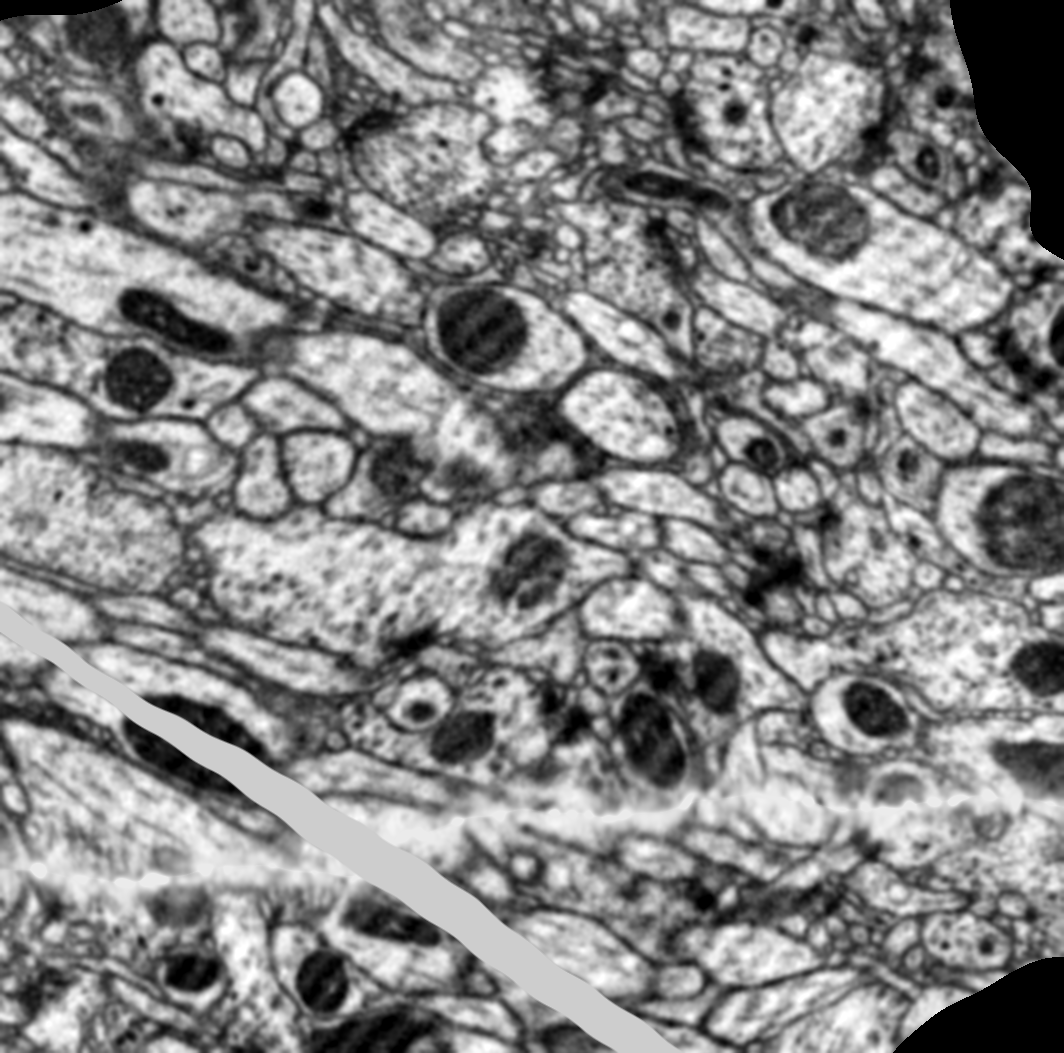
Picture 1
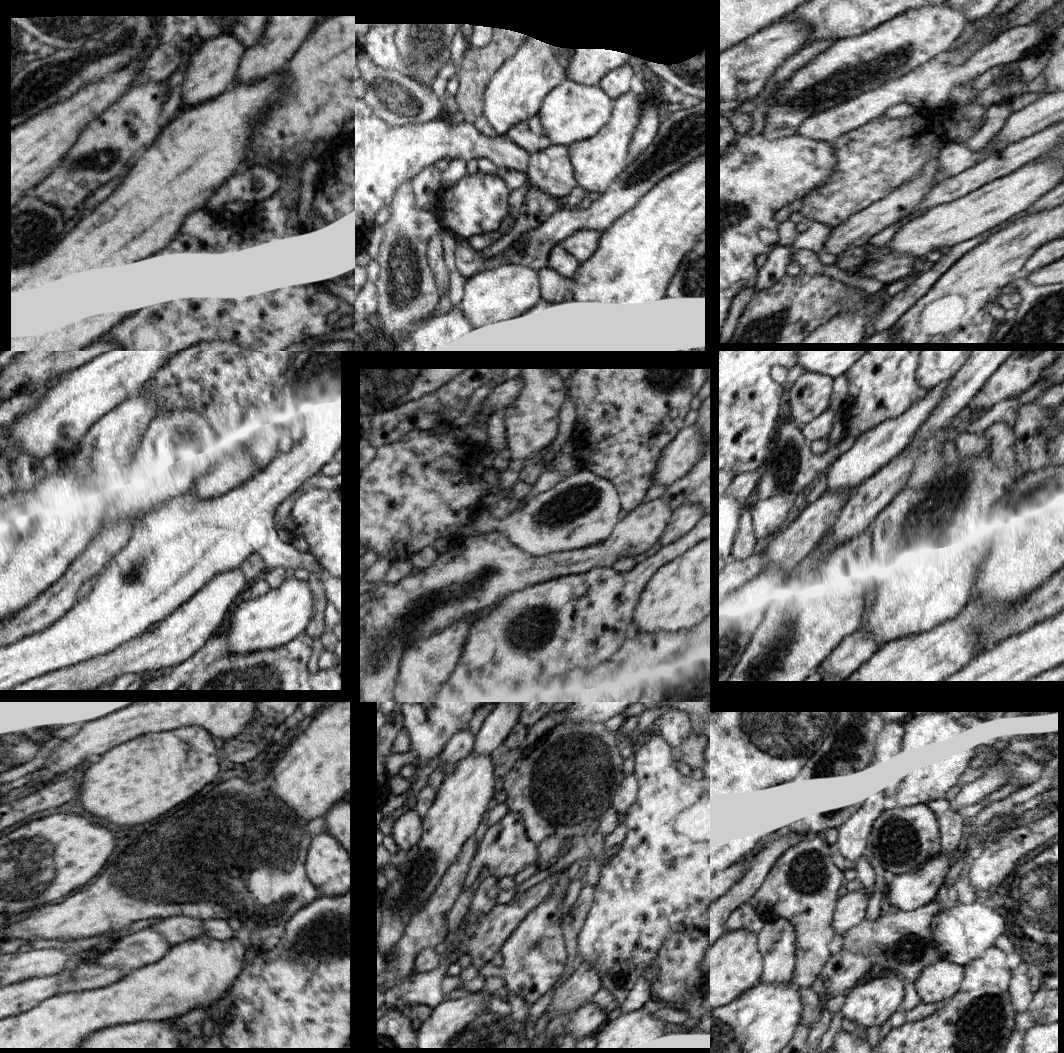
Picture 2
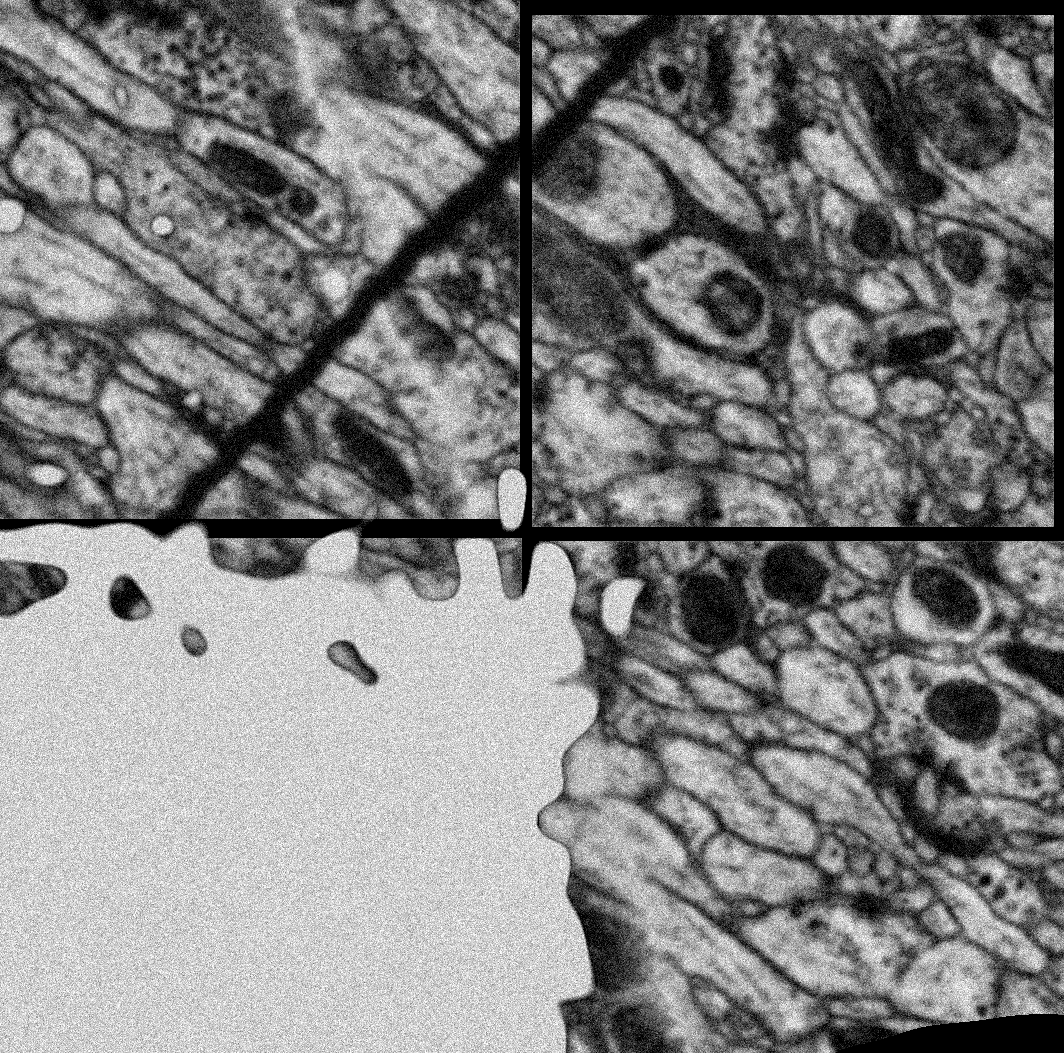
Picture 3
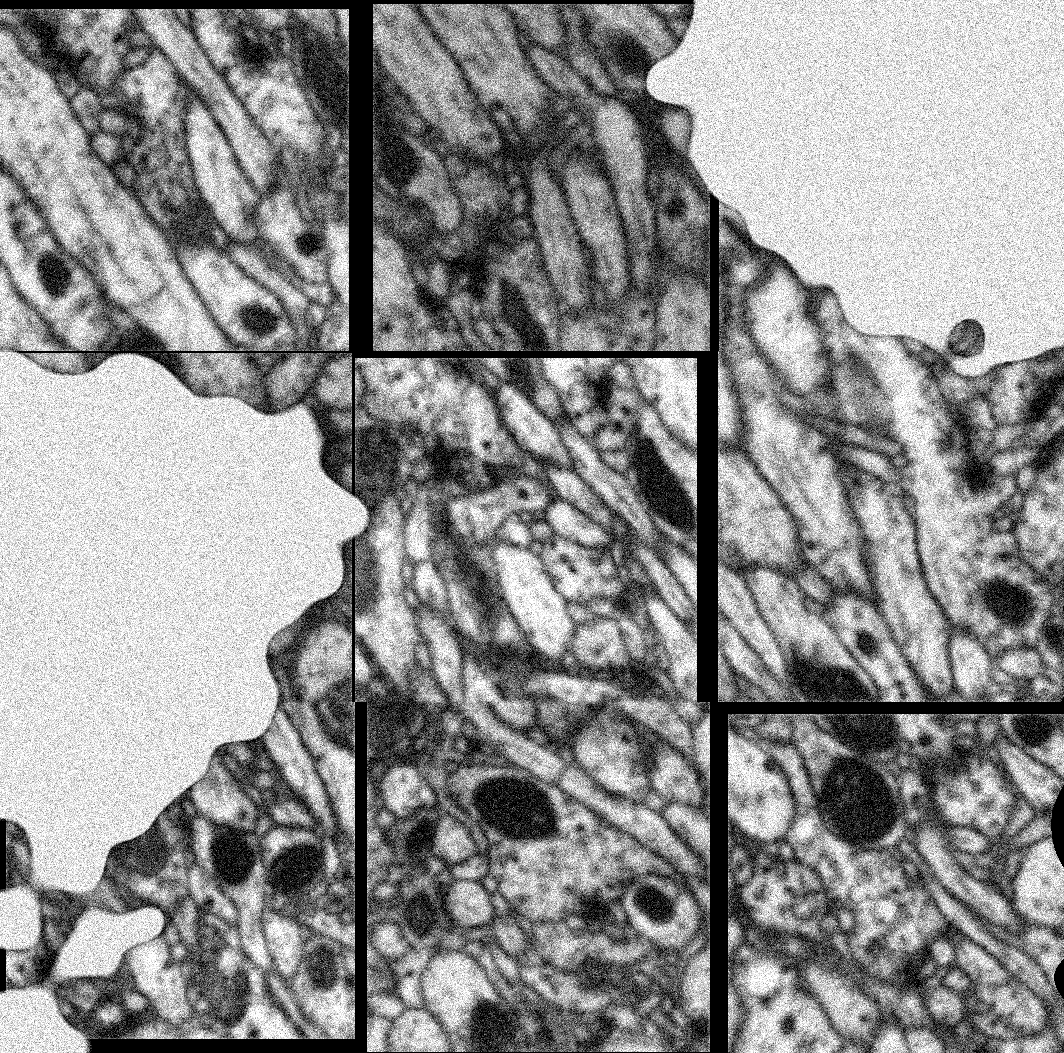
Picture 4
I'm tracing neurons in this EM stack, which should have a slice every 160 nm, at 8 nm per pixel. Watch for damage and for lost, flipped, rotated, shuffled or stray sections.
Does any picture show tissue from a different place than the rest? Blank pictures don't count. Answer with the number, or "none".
none

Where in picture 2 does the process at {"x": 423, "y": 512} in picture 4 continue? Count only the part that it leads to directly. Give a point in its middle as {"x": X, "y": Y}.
{"x": 175, "y": 929}

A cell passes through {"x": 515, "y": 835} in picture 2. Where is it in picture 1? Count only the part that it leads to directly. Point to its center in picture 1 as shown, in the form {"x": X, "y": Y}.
{"x": 764, "y": 48}

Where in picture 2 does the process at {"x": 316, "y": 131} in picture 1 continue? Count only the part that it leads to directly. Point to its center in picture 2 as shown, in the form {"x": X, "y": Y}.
{"x": 689, "y": 846}

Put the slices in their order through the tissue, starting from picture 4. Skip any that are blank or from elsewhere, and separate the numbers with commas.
4, 2, 3, 1

